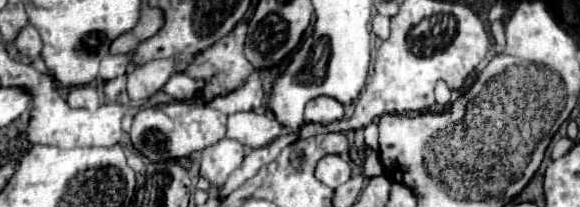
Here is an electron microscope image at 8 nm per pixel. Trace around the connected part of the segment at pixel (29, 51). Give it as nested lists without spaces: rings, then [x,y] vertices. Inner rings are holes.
[[[26,26],[20,34],[18,34],[18,38],[16,38],[16,48],[18,48],[18,52],[22,54],[22,56],[28,56],[30,60],[36,60],[36,58],[40,58],[40,52],[42,52],[42,38],[40,38],[40,34],[38,34],[38,30],[34,28],[34,26]]]

